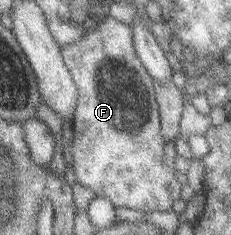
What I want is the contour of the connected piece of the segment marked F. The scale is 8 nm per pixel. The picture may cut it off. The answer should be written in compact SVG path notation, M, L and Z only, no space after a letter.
M109 16L104 17L101 22L96 22L89 27L87 33L82 35L82 38L77 39L71 44L61 45L60 55L77 89L76 105L70 120L73 139L73 145L70 146L73 160L71 168L73 168L75 182L78 182L81 186L87 186L93 192L93 196L109 200L109 203L114 208L128 208L141 214L150 211L165 212L169 210L172 204L180 198L179 190L183 181L177 178L178 169L169 170L163 165L161 156L163 148L165 148L165 142L160 133L160 120L158 119L158 110L154 99L154 84L134 53L130 26L120 21L115 21Z

